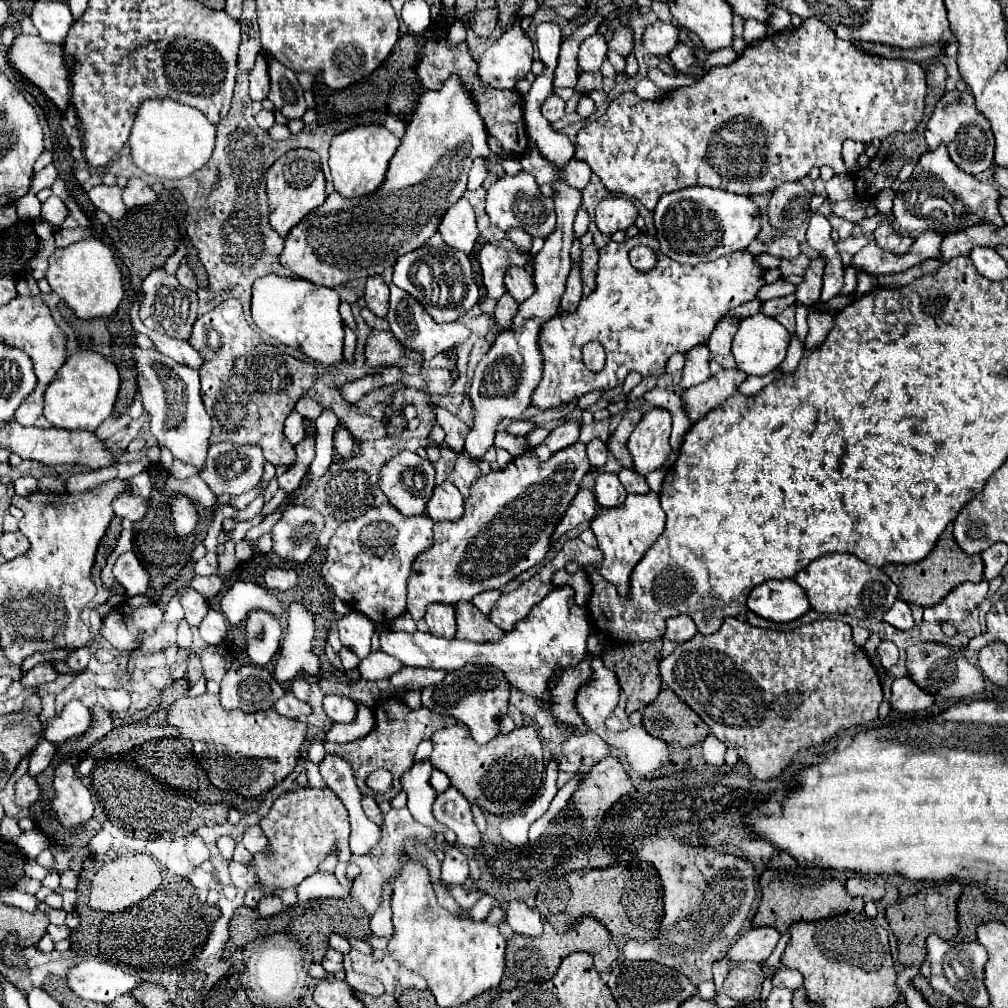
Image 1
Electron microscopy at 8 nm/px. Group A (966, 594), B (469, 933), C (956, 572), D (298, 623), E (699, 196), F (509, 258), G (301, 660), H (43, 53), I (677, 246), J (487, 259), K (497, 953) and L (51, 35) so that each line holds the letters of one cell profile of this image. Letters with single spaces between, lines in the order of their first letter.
A
B K
C
D G
E I
F J
H
L

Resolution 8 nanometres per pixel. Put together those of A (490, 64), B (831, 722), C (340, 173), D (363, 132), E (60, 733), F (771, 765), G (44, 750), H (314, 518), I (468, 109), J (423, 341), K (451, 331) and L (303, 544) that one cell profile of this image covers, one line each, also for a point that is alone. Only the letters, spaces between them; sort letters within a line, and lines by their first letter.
A
B F
C D
E
G
H L
I
J K

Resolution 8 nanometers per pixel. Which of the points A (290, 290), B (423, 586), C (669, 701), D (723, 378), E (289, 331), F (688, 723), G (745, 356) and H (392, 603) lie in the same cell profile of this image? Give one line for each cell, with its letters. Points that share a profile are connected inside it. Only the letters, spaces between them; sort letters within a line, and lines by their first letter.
A E
B
C F
D
G
H

